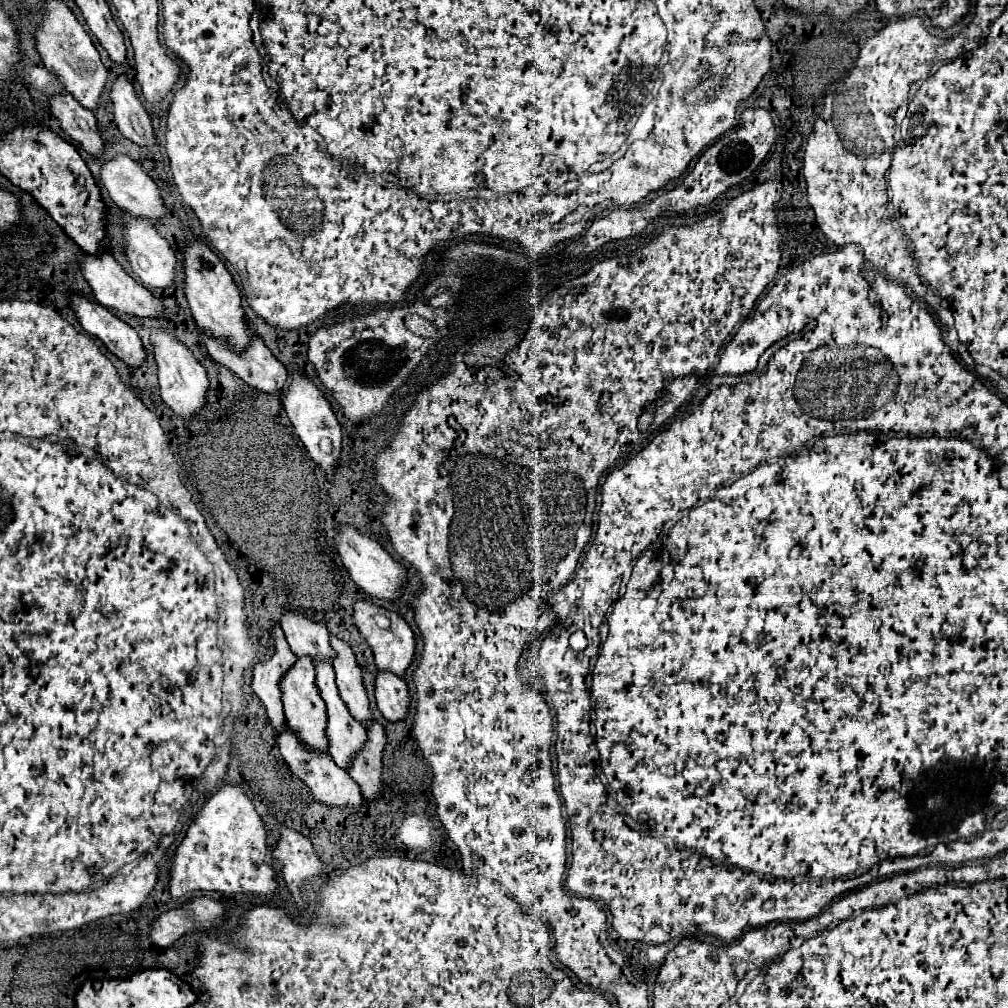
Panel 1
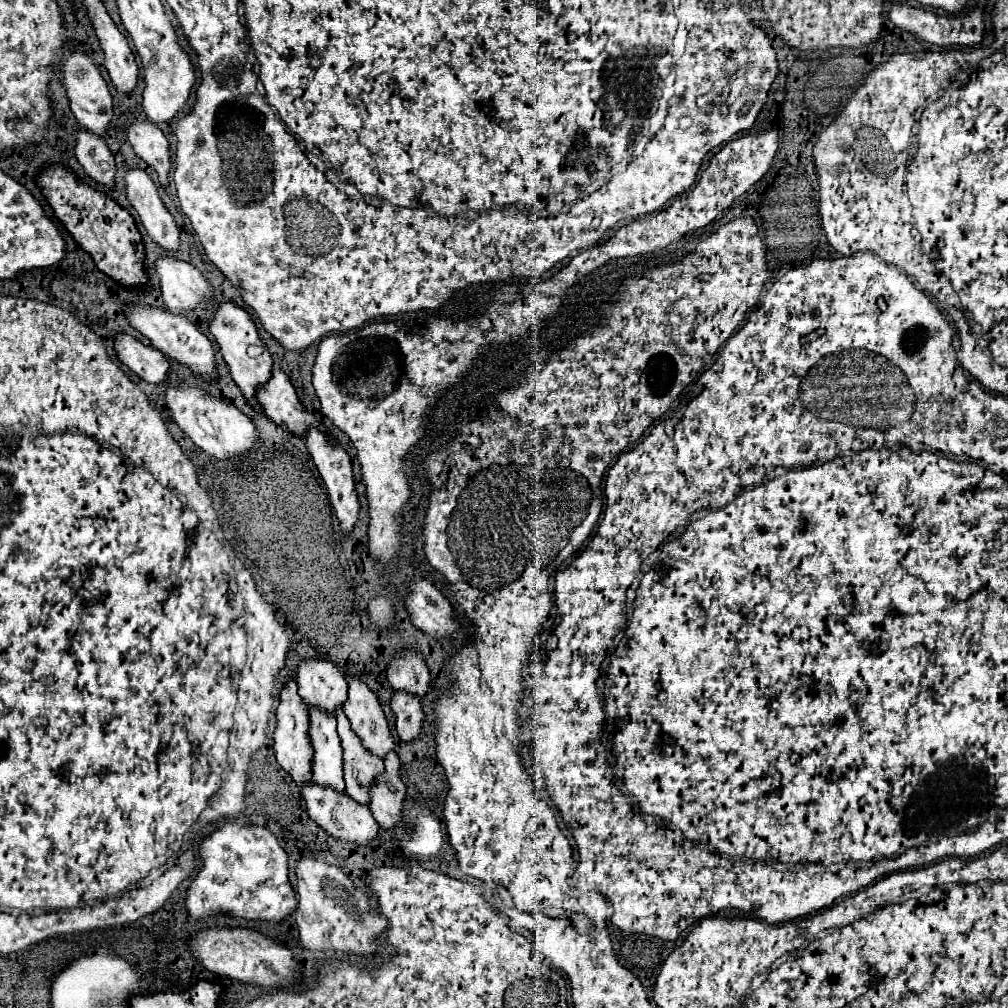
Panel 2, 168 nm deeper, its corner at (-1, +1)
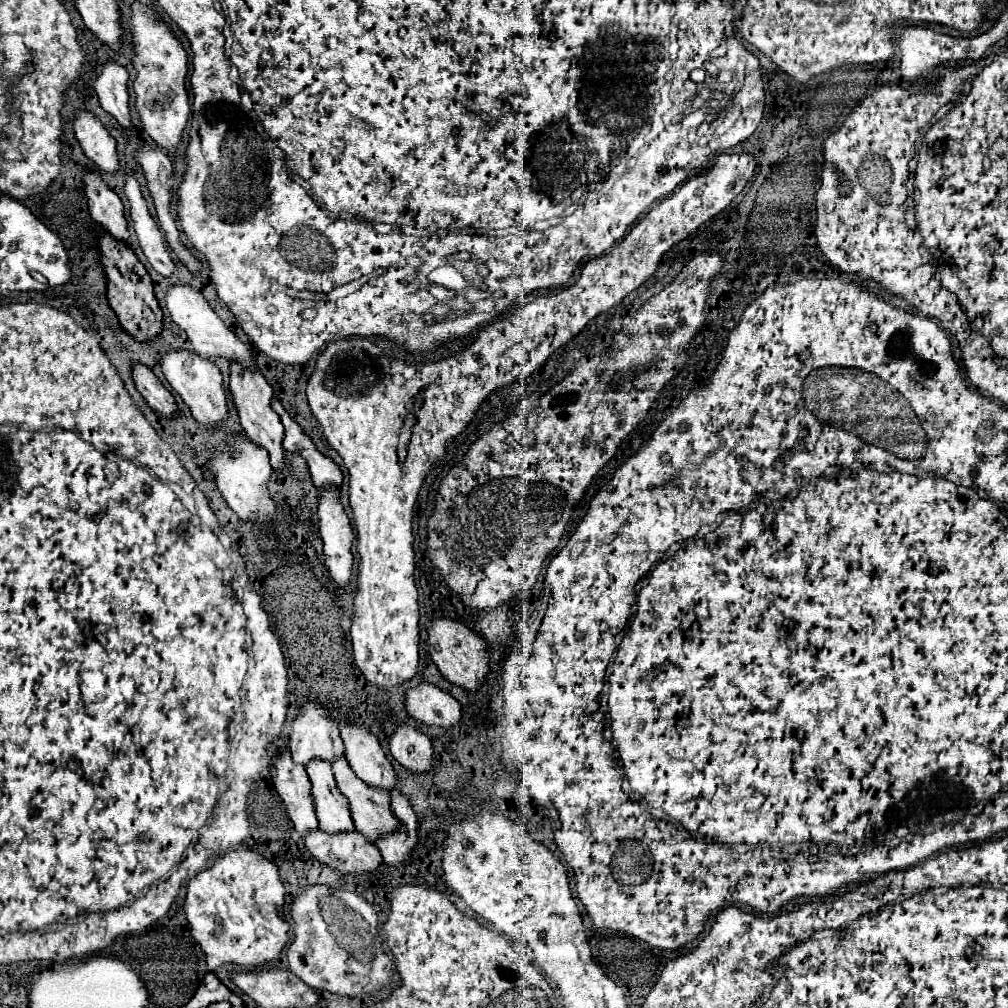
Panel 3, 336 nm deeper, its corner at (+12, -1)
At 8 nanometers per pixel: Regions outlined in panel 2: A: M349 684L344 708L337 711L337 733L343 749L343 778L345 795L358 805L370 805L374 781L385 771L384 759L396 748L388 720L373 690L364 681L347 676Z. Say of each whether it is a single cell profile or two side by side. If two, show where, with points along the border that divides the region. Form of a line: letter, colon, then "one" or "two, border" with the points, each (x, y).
A: two, border (342, 709), (349, 721), (351, 730), (361, 745), (383, 761)

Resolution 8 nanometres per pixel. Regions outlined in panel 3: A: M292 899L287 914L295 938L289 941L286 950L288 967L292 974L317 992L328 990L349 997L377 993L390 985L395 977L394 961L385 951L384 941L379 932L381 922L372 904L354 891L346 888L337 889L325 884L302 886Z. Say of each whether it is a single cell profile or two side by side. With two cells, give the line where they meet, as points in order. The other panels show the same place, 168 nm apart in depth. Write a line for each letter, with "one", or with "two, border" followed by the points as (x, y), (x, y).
A: one

